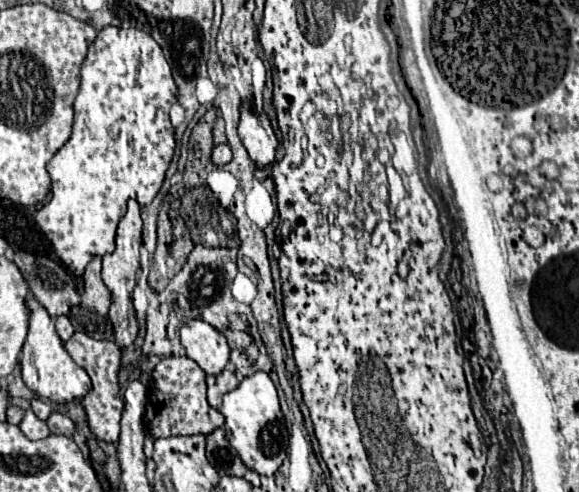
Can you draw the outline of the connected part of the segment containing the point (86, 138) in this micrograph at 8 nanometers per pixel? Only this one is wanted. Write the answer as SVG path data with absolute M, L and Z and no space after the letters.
M103 27L97 33L97 39L91 43L87 59L81 67L81 89L75 99L75 123L71 139L47 165L53 197L35 215L37 225L53 243L55 253L75 275L83 275L85 265L95 255L103 257L105 253L113 251L115 229L121 215L125 215L129 199L137 199L139 205L147 205L157 195L175 151L175 129L169 121L169 107L175 101L175 81L171 77L169 63L159 43L151 35L139 29L121 27Z

